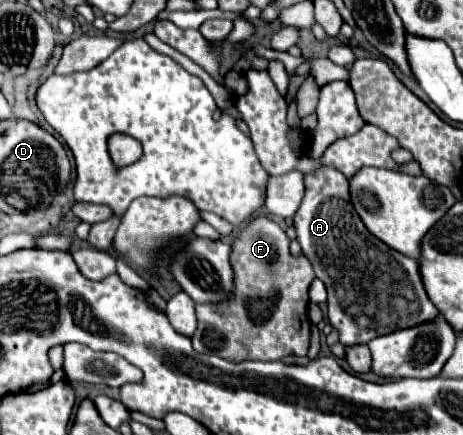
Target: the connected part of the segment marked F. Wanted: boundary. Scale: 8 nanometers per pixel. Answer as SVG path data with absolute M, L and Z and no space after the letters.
M266 215L254 217L248 225L240 227L232 245L232 267L236 273L236 297L226 305L198 305L198 329L192 335L192 345L198 353L214 353L226 361L240 363L246 359L252 361L280 361L288 355L304 357L310 343L310 321L306 315L308 307L308 287L314 281L314 271L310 261L300 255L292 257L288 251L290 239L286 233Z

